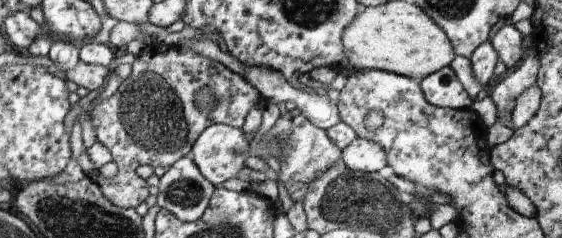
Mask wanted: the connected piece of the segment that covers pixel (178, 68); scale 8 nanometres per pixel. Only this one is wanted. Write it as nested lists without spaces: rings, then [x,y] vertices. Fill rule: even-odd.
[[[163,42],[146,44],[138,54],[138,59],[132,63],[132,72],[122,81],[118,90],[89,109],[98,142],[102,142],[110,150],[113,161],[118,165],[119,171],[112,179],[100,174],[97,178],[99,187],[112,204],[125,209],[136,208],[150,196],[148,186],[144,180],[137,176],[136,169],[144,164],[152,168],[168,168],[177,160],[190,154],[194,142],[204,130],[214,123],[224,123],[241,129],[246,120],[246,114],[251,108],[259,108],[263,104],[261,94],[244,77],[225,68],[221,63],[209,57],[198,54],[190,48],[180,48],[177,45],[167,46]],[[202,89],[211,89],[220,94],[218,104],[209,111],[199,109],[197,94]]]

